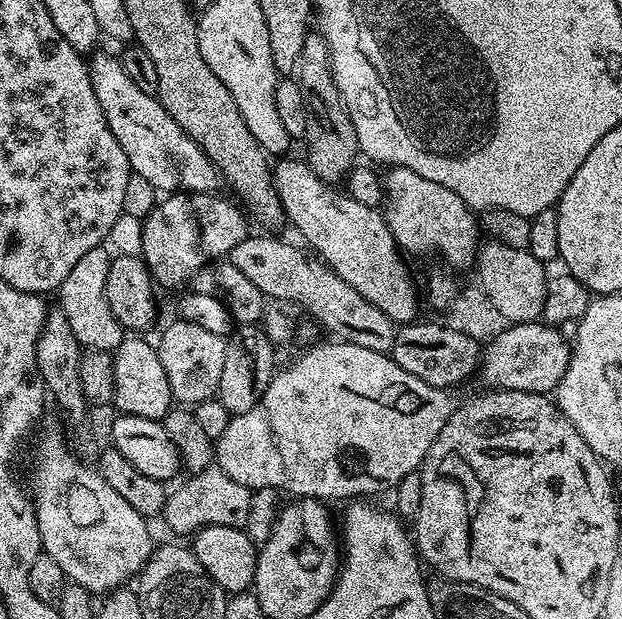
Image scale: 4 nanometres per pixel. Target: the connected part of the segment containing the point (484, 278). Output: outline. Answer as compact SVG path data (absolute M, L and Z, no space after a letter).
M491 239L487 240L479 246L474 271L478 273L478 287L508 323L533 323L541 316L548 271L540 260L532 257L529 249L521 251Z

